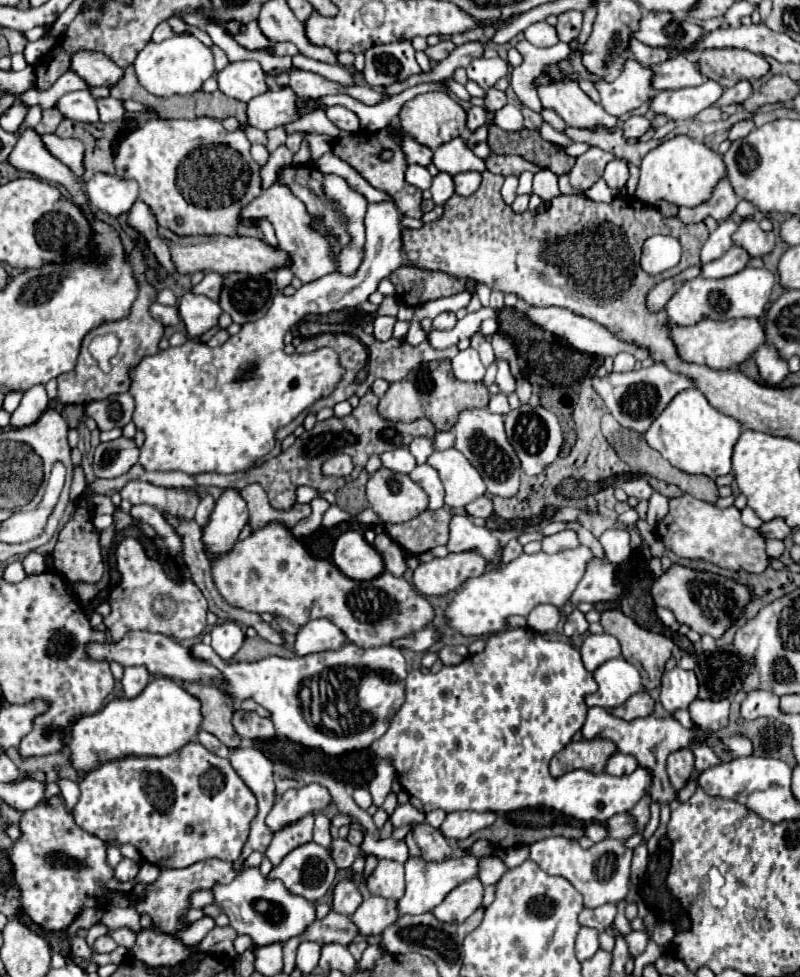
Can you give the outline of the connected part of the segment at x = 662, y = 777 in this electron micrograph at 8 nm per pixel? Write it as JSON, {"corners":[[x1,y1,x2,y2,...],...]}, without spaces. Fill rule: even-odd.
{"corners":[[590,708,588,710,588,716,586,716,586,722,582,726,582,738,584,740,592,740,592,738,598,738,598,736,600,738,606,738,606,740,612,740,622,754,634,754,640,766,652,770,654,782,652,782,652,788,650,788,650,798,654,802,658,802,658,804,672,802,676,798,674,796,674,788,672,788,672,784,668,780,668,774,666,774,666,758,668,758,668,752,686,748,686,746,690,746,692,740,700,740,702,738,700,732,686,730,674,718,648,716,648,718,626,722,626,720,620,720,620,718,612,716,612,712,608,712,604,708]]}

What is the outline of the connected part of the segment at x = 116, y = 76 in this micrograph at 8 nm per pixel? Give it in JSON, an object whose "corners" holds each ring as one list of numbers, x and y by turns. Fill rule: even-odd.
{"corners":[[76,52,72,56,72,70,88,84,88,88,112,88,124,78,124,70,98,52]]}

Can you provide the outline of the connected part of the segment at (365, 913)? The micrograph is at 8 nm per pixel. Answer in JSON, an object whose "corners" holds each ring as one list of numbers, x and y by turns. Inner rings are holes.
{"corners":[[370,896,352,914,352,920,358,926,360,934,364,934,364,936,382,934,390,924,394,924,400,918,400,912,396,906,398,906,398,902,392,898]]}

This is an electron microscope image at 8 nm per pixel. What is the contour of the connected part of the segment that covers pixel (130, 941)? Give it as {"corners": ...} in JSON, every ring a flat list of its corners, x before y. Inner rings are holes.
{"corners":[[129,928,111,930,110,933,113,933,113,939,118,946,123,946,127,950,130,950,134,946,137,938,137,932,134,932]]}

